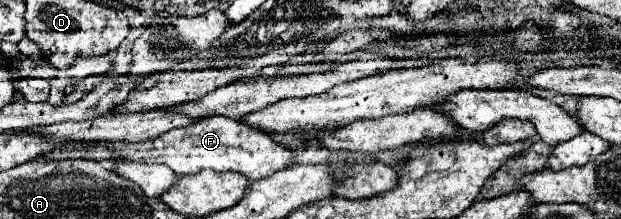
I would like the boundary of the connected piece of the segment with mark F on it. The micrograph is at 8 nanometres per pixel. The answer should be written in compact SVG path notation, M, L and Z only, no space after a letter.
M225 116L203 118L193 126L169 130L155 140L109 142L107 148L117 154L117 158L113 158L115 164L123 164L123 162L157 164L159 162L159 164L167 164L177 176L197 174L209 168L215 172L233 170L233 172L241 172L249 180L261 180L293 164L293 150L275 142L269 134L261 130L249 130L249 126L241 126L237 120L231 120Z

